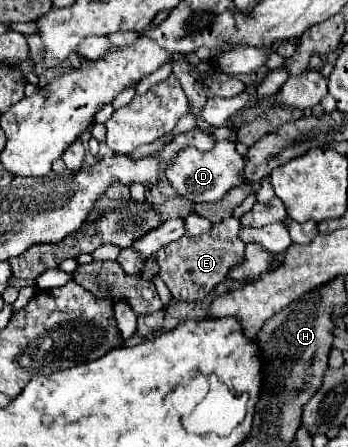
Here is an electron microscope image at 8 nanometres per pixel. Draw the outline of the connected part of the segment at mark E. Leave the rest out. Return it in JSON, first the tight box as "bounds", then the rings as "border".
{"bounds":[156,218,244,300],"border":[[[226,218],[218,224],[212,226],[210,232],[200,234],[200,236],[182,236],[180,240],[160,248],[156,252],[156,260],[160,266],[160,278],[172,292],[176,300],[202,300],[216,284],[220,284],[228,270],[236,266],[238,260],[242,260],[244,254],[244,242],[238,238],[240,232],[240,222],[236,218]]]}

